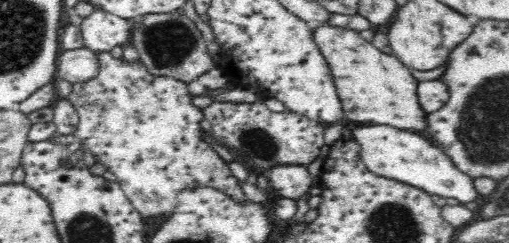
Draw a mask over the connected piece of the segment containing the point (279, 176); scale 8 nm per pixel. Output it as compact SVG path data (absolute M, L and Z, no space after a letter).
M277 164L267 170L268 181L278 190L280 196L299 200L308 197L308 190L314 187L315 178L302 164Z

